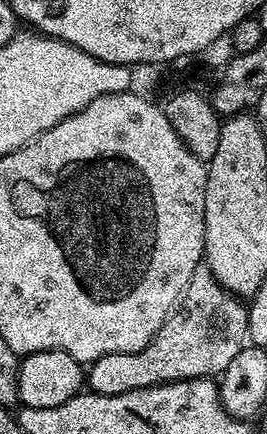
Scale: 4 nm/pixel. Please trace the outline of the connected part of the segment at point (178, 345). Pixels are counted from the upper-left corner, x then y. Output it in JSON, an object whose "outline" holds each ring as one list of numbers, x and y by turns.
{"outline":[[201,263,155,338,139,353,114,353,90,362,85,373,86,384,90,392,108,397,170,381,218,378,248,344,247,310,248,306,221,287,206,264]]}

